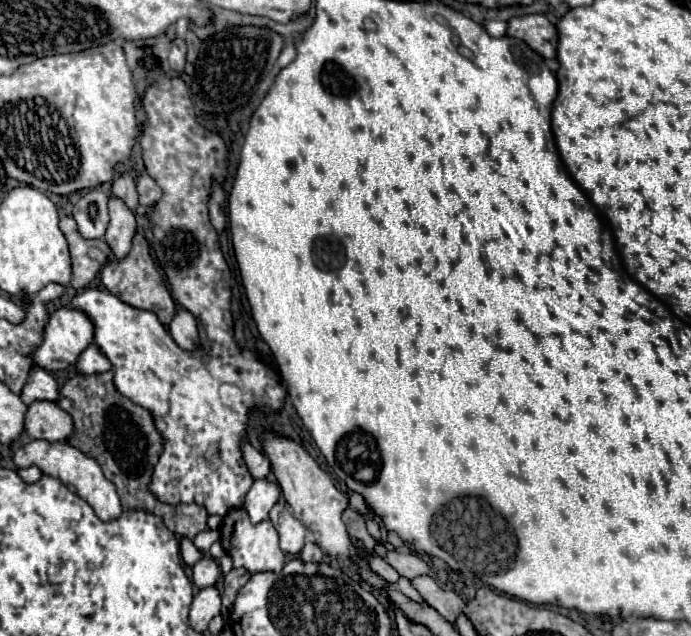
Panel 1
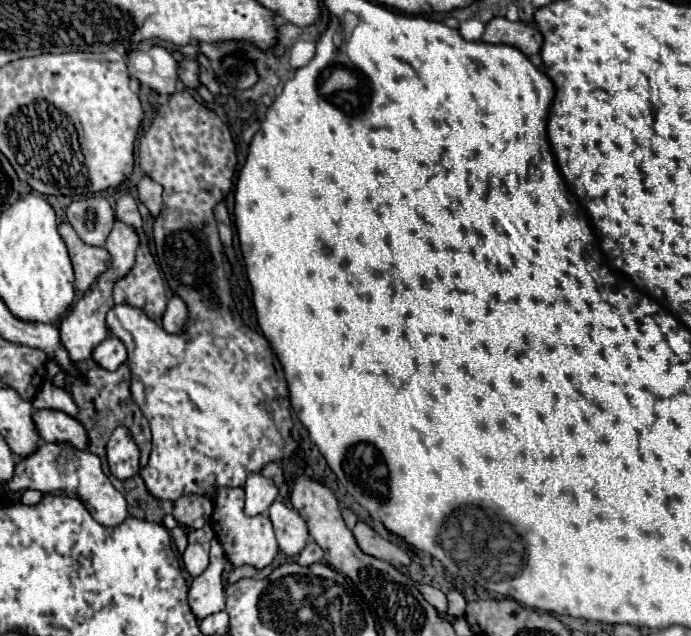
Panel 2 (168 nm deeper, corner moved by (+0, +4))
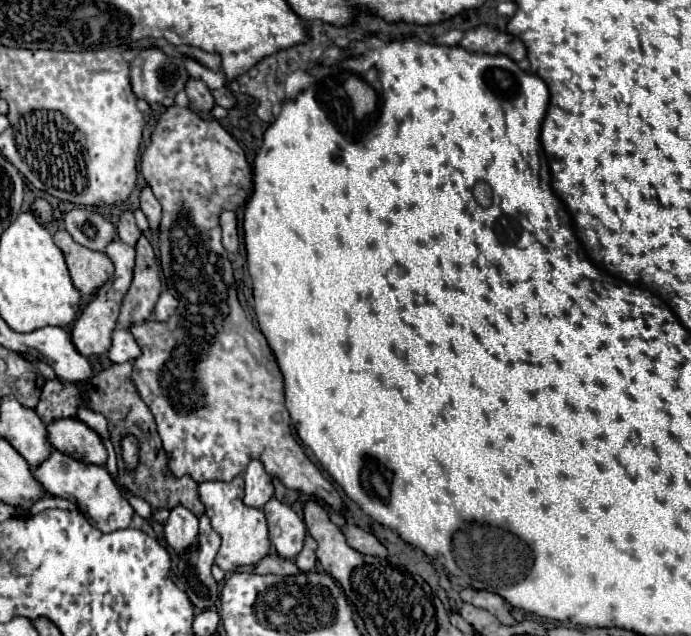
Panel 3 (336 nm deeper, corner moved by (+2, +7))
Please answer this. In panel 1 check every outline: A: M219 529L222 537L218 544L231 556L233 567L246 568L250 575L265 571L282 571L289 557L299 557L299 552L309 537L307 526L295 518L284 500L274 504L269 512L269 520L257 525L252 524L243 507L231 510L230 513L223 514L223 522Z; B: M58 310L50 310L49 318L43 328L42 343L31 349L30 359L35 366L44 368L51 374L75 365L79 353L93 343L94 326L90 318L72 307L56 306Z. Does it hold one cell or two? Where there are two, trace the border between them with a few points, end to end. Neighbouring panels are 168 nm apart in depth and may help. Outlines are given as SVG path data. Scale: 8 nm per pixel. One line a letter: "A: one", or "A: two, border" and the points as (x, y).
A: two, border (269, 518), (278, 534), (279, 546), (289, 556)
B: one

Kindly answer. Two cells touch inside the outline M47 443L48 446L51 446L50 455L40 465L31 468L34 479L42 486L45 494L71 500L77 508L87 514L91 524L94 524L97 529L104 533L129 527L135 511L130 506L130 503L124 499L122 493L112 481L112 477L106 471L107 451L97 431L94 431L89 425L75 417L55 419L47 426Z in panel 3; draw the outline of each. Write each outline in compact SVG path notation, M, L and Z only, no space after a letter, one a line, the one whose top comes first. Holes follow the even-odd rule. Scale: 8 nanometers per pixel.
M75 417L55 419L47 426L47 443L84 463L105 466L107 451L101 436Z
M51 448L50 455L40 465L31 468L34 479L42 486L45 494L71 500L87 514L91 524L104 533L110 533L129 527L135 511L106 470L105 466L84 463L56 448Z

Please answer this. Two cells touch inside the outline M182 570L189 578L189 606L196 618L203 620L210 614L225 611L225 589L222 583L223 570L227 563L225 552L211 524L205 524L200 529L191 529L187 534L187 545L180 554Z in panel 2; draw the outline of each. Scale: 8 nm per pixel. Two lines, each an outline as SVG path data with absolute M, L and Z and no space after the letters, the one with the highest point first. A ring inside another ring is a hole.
M205 524L200 529L191 529L187 534L187 545L184 553L180 554L182 570L188 578L199 576L209 565L209 550L215 532L211 524Z
M218 537L211 540L209 565L199 576L189 578L189 606L196 618L203 620L210 614L225 611L223 570L227 563L225 552Z

